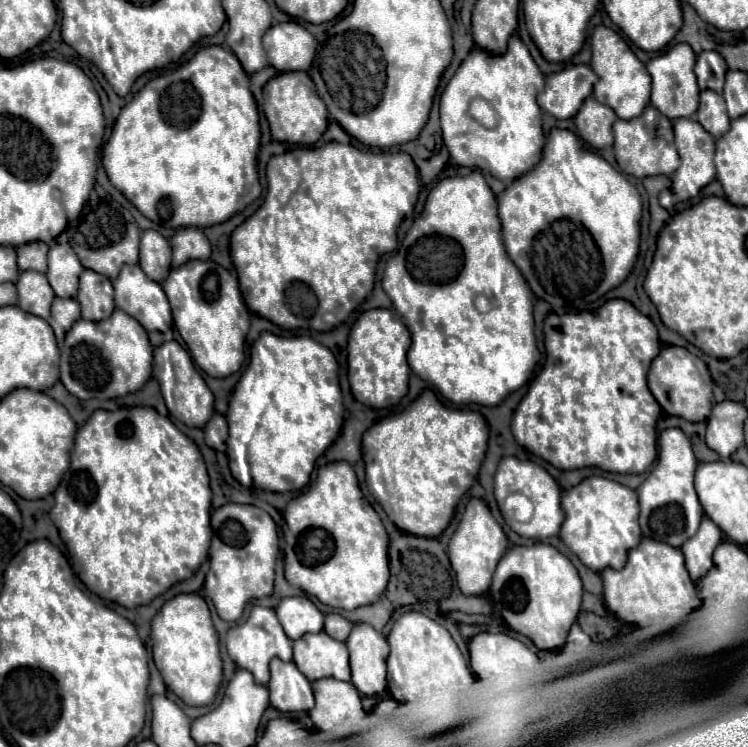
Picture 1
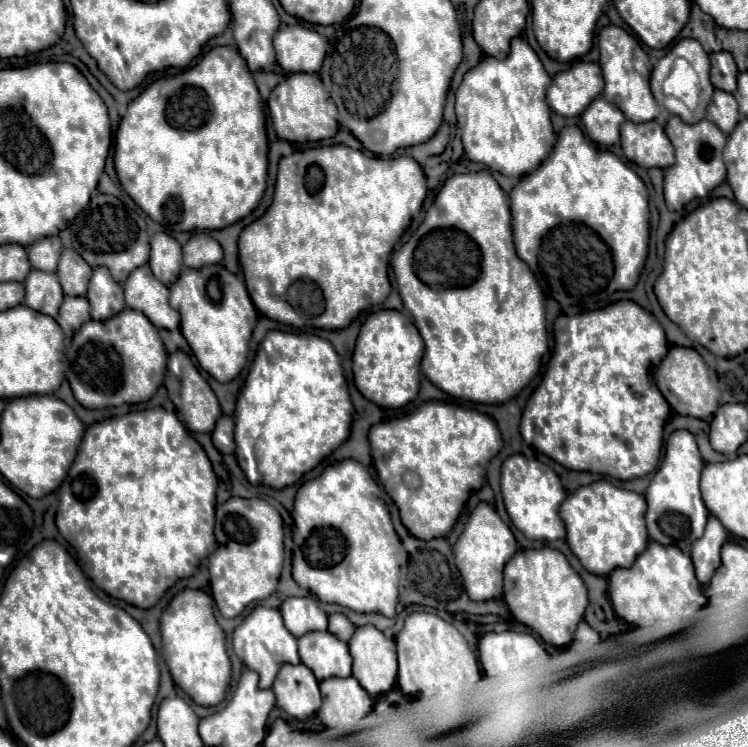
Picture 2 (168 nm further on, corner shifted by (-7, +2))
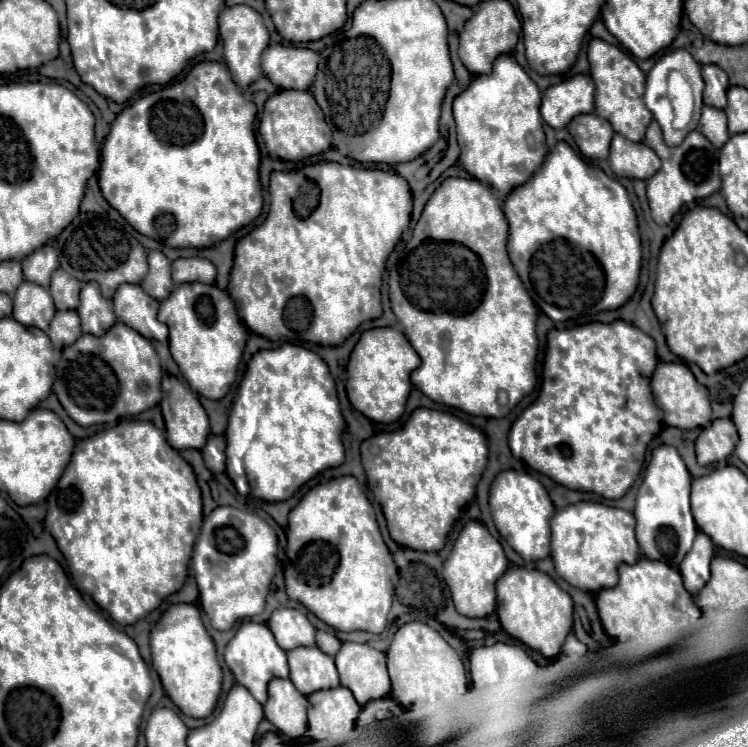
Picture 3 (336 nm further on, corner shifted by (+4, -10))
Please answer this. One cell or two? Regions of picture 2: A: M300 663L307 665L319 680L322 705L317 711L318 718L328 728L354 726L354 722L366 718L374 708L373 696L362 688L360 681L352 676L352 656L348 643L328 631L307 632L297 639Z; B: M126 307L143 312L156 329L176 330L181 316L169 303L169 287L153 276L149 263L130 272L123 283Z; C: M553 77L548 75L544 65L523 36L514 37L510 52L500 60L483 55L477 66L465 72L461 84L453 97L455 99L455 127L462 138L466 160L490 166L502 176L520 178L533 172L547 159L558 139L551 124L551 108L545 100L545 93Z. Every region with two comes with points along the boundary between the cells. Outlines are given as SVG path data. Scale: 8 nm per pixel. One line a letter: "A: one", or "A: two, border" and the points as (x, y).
A: two, border (351, 675), (326, 677), (319, 681)
B: one
C: one

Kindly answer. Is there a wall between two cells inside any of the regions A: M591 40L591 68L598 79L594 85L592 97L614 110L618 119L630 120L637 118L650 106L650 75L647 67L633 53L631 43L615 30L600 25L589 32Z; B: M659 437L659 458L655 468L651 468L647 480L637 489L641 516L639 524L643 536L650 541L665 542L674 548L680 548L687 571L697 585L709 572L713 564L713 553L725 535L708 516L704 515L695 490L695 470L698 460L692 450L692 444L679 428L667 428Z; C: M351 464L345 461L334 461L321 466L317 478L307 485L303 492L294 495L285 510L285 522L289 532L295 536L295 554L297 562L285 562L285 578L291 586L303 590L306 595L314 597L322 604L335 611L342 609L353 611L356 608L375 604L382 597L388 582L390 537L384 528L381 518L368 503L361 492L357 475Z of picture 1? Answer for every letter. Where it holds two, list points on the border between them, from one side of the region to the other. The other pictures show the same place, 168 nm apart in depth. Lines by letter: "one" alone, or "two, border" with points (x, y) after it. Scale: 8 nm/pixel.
A: one
B: two, border (704, 515), (693, 535), (679, 547)
C: one

